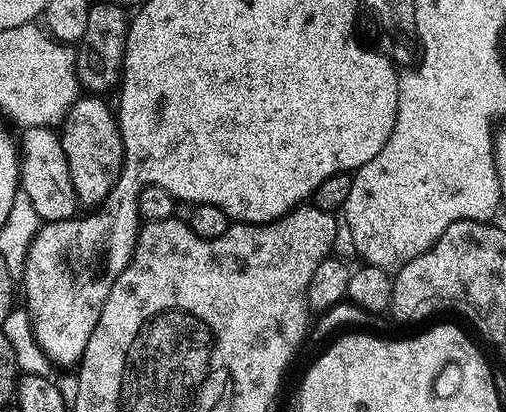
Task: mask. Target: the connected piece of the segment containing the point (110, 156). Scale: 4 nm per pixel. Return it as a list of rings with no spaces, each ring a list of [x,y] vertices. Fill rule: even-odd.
[[[79,97],[60,126],[64,157],[68,157],[68,173],[76,189],[79,204],[86,209],[97,208],[108,197],[112,185],[122,172],[122,134],[115,112],[102,97]]]

